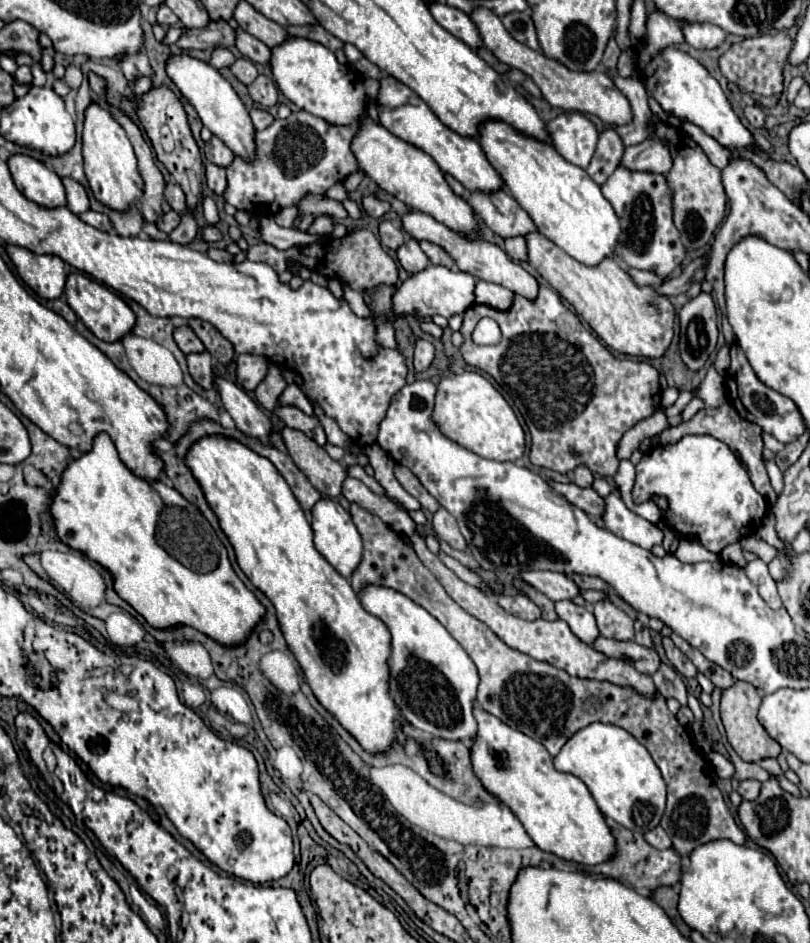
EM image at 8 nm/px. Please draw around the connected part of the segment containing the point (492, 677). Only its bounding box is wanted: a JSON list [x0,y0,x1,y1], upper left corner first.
[350,504,746,856]

